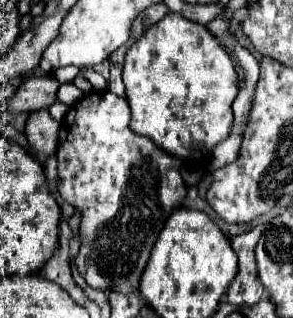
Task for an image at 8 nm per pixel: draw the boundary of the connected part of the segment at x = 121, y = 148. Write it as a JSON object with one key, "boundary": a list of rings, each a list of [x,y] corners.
{"boundary":[[[94,91],[90,95],[84,95],[78,103],[74,103],[64,121],[60,123],[60,139],[58,139],[58,177],[60,177],[60,195],[66,203],[70,203],[74,209],[80,211],[80,241],[82,245],[98,245],[96,251],[92,251],[88,257],[86,257],[86,283],[94,289],[102,289],[102,291],[118,291],[122,295],[130,295],[134,291],[140,289],[140,279],[142,279],[142,273],[146,269],[146,263],[148,263],[148,257],[150,257],[150,251],[156,243],[156,237],[160,233],[160,229],[164,227],[164,221],[172,215],[174,209],[178,209],[186,197],[186,185],[180,177],[180,165],[182,161],[178,157],[172,157],[170,153],[166,153],[164,149],[160,149],[152,139],[148,137],[142,137],[142,135],[134,135],[128,127],[128,121],[130,121],[130,107],[128,107],[128,101],[124,97],[118,97],[114,95],[112,91]]]}

